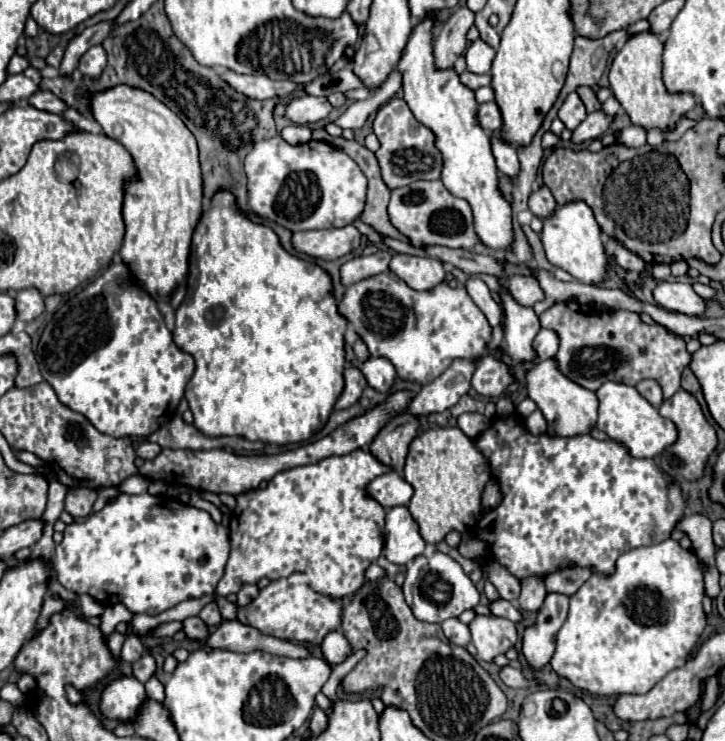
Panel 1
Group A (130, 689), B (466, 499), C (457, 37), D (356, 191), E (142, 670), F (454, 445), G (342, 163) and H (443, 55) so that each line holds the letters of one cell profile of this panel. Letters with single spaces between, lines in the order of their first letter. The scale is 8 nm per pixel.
A
B F
C H
D G
E

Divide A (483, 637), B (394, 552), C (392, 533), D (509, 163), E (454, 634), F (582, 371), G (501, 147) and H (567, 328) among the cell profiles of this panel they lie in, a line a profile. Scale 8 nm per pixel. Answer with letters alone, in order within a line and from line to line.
A
B C
D G
E
F H

